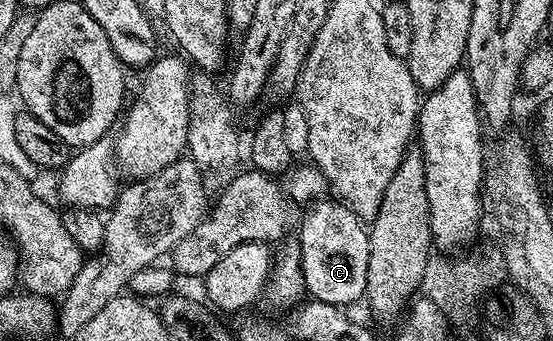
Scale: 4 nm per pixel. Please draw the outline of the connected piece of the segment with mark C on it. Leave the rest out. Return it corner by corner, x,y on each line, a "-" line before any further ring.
323,198
314,201
310,212
301,217
302,233
296,236
302,245
302,269
307,293
325,304
347,306
363,299
368,278
367,225
341,199

